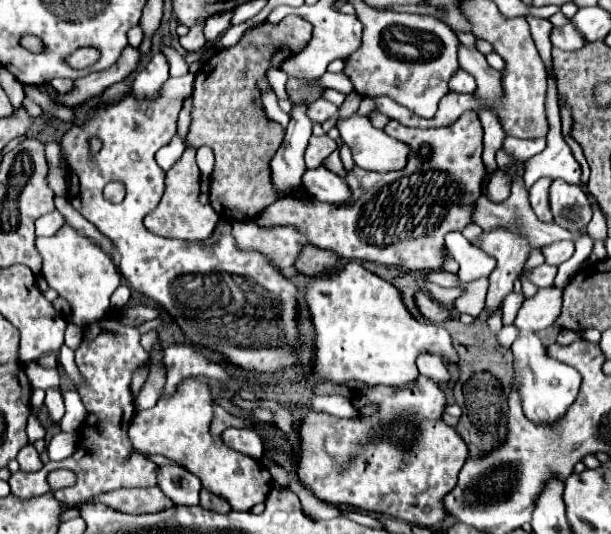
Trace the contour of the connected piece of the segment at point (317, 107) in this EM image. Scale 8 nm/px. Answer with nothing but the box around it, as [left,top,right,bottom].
[308,99,338,123]

